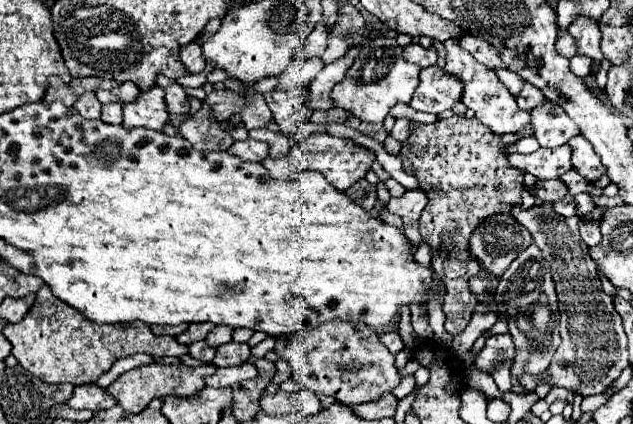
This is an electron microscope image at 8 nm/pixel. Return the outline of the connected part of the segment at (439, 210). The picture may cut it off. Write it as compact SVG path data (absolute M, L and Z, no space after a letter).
M452 116L434 124L412 126L410 138L402 144L400 160L406 174L412 174L428 196L428 204L420 216L420 234L432 248L432 268L448 288L444 296L446 332L452 336L464 332L474 308L476 294L468 286L468 278L478 272L478 264L470 258L468 238L472 230L490 214L508 212L512 204L520 204L524 186L522 172L510 166L502 148L516 142L520 136L530 136L532 126L522 128L516 136L498 136L484 128L480 120Z

